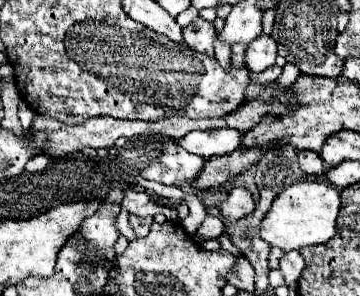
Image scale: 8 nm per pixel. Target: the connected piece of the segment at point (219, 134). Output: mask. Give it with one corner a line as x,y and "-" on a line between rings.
215,129
215,131
193,131
175,141
189,153
201,155
203,159
213,155
227,155
241,145
241,133
233,129

